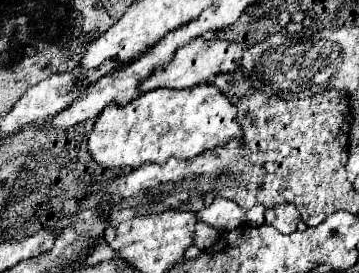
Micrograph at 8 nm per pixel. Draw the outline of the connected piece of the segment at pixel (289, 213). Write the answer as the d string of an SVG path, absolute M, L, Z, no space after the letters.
M292 203L276 205L272 209L266 209L266 223L288 235L296 231L296 225L300 223L300 213Z

